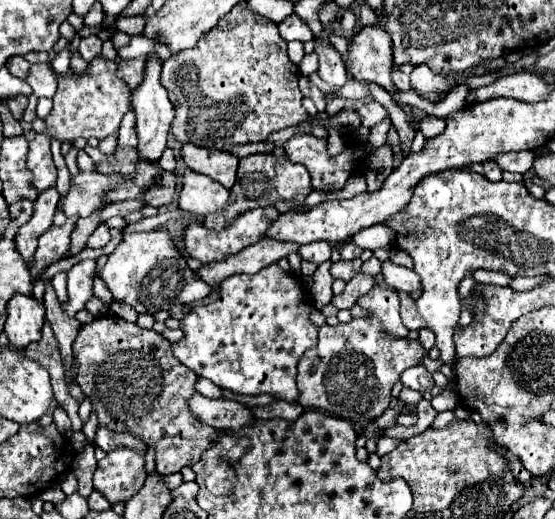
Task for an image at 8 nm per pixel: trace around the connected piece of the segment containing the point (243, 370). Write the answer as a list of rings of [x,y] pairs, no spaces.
[[[277,264],[265,266],[257,274],[235,274],[221,282],[219,298],[215,302],[195,306],[181,318],[183,338],[173,344],[173,354],[197,376],[211,380],[223,390],[245,396],[275,394],[281,400],[297,402],[297,362],[301,354],[317,342],[317,326],[309,322],[309,310],[311,304],[301,282],[293,274],[281,270]]]

